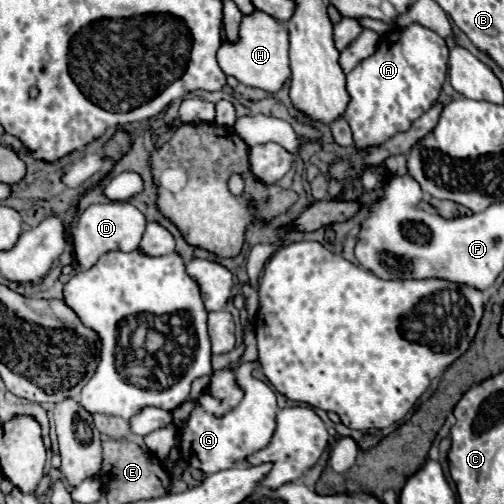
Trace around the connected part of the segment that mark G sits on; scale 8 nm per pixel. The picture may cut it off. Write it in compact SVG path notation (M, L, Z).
M244 363L236 369L236 383L244 387L244 399L232 411L228 411L228 415L216 419L208 403L194 401L188 421L180 427L180 451L184 459L190 463L190 467L210 475L222 469L230 469L238 461L246 461L252 453L264 449L270 443L278 415L276 393L270 385L252 377L254 367L258 367L258 363Z

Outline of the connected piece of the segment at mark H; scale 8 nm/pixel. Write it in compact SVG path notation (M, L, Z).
M260 11L244 15L240 23L240 39L236 39L236 43L228 43L228 39L222 41L218 49L218 65L224 71L224 75L232 75L248 87L264 89L270 93L278 91L290 77L286 25Z

